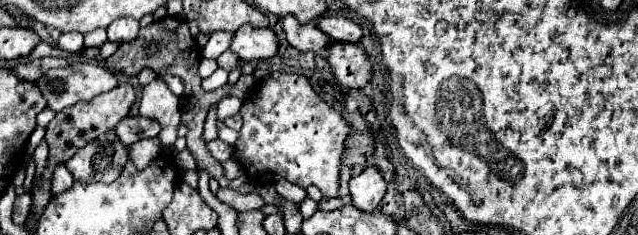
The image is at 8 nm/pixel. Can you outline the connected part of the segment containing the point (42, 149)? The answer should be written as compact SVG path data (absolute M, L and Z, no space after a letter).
M42 140L42 142L36 146L32 158L36 160L36 166L38 166L38 168L36 168L36 176L40 176L40 172L42 172L44 166L46 166L46 158L48 158L48 144L46 144L46 140Z

